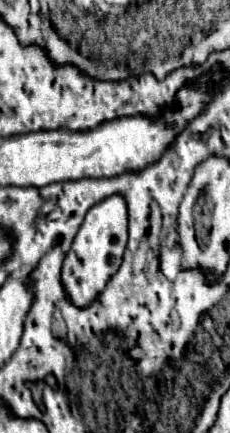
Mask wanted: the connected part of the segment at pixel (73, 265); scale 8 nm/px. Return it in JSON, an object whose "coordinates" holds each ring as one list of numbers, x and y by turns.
{"coordinates":[[109,196,87,212,61,268,61,284,65,286,65,292,69,294,69,302,73,306,85,308,95,302,95,298,105,290,111,276,119,270,125,244,127,244,127,206,121,196]]}

